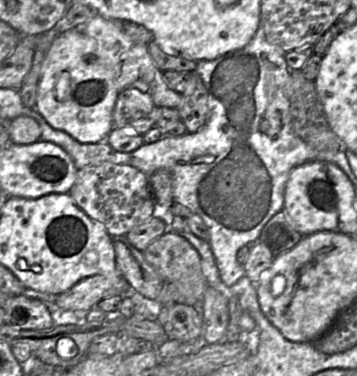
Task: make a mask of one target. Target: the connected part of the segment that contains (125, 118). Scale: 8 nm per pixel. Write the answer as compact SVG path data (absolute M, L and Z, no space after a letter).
M128 85L119 92L112 119L114 128L130 130L143 135L156 126L159 108L153 104L151 96L139 88Z

